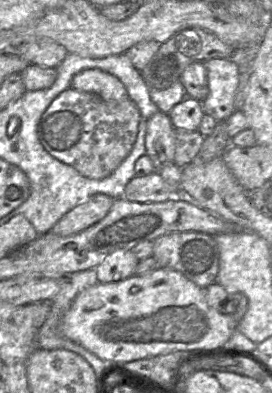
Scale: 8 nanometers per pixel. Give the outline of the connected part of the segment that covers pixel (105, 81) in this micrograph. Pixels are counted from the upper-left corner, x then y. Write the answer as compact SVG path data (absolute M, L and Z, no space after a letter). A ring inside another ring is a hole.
M85 69L73 76L70 88L94 93L105 101L129 99L128 92L114 75L100 69Z

